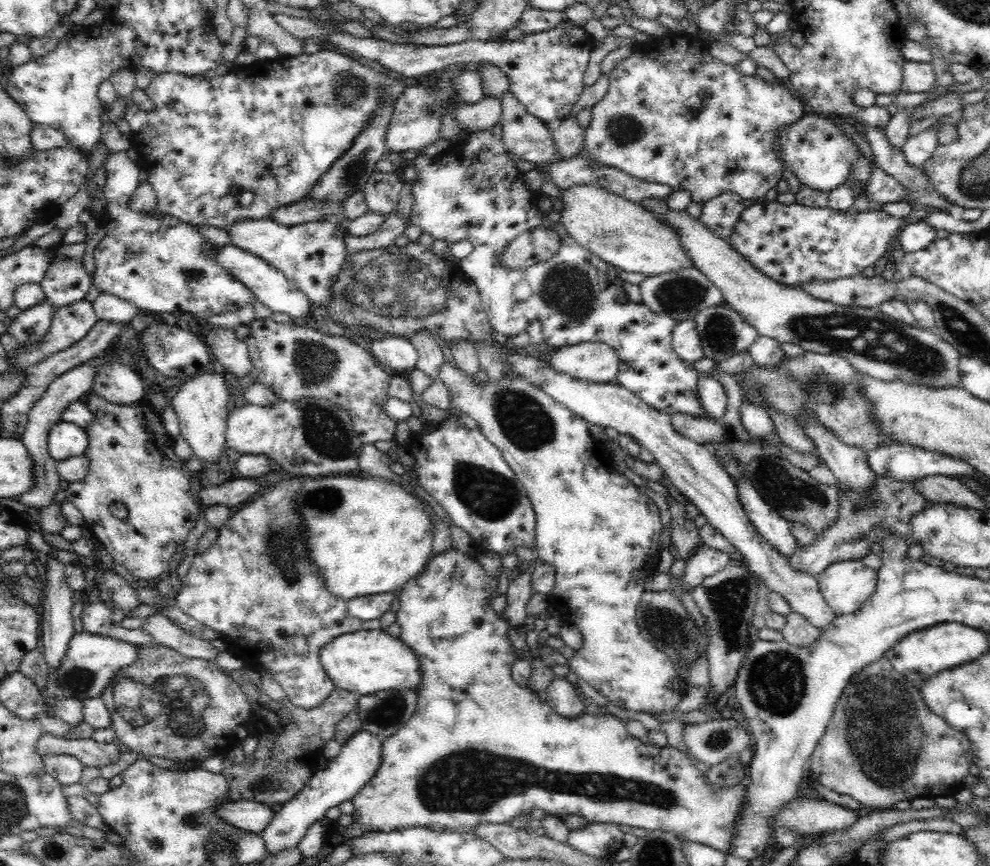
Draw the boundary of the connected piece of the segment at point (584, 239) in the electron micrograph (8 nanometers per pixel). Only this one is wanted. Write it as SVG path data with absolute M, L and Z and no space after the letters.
M587 184L564 189L562 200L562 225L565 230L579 246L610 266L649 277L694 267L681 247L680 235L652 212L646 211L640 203Z

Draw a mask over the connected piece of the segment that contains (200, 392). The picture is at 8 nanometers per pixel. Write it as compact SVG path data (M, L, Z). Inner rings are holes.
M218 370L204 371L190 376L181 384L169 399L169 404L174 408L180 421L180 432L186 442L194 450L193 457L200 458L202 462L218 462L222 460L222 452L225 452L226 423L231 409L233 396L228 391L228 384L224 378L224 372Z

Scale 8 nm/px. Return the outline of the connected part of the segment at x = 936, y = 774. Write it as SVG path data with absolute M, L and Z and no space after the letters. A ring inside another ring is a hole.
M886 657L879 658L876 662L871 662L866 668L857 672L845 685L843 693L837 700L836 708L829 720L829 726L826 728L825 734L820 738L818 744L815 746L812 756L810 756L807 766L807 776L814 780L815 784L822 784L826 788L830 788L832 792L838 792L840 796L851 796L857 800L861 806L862 804L874 804L874 810L888 810L893 808L892 800L908 800L916 798L916 796L923 796L935 798L936 796L954 796L960 789L966 788L963 783L964 778L969 774L968 769L973 764L973 756L971 751L971 744L967 737L955 729L952 729L947 721L936 716L931 709L924 704L923 697L920 696L918 684L914 686L908 677L896 672L892 667L892 663Z

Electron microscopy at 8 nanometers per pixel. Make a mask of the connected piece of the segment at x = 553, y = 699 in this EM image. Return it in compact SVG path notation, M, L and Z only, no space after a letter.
M555 678L546 688L546 704L560 716L578 716L584 712L584 705L577 694L577 688L565 678Z

